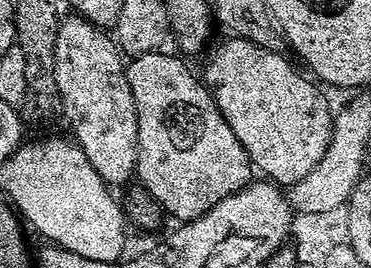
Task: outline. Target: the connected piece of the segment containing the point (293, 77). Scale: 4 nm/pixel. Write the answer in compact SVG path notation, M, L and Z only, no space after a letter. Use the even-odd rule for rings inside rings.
M226 38L206 66L204 83L213 91L220 114L228 122L228 126L232 126L232 134L240 138L244 150L250 155L251 165L257 171L259 168L261 175L273 183L289 186L300 182L328 150L332 109L330 110L325 98L318 93L319 85L313 79L305 80L282 55L281 51L273 52L261 48L250 40Z

